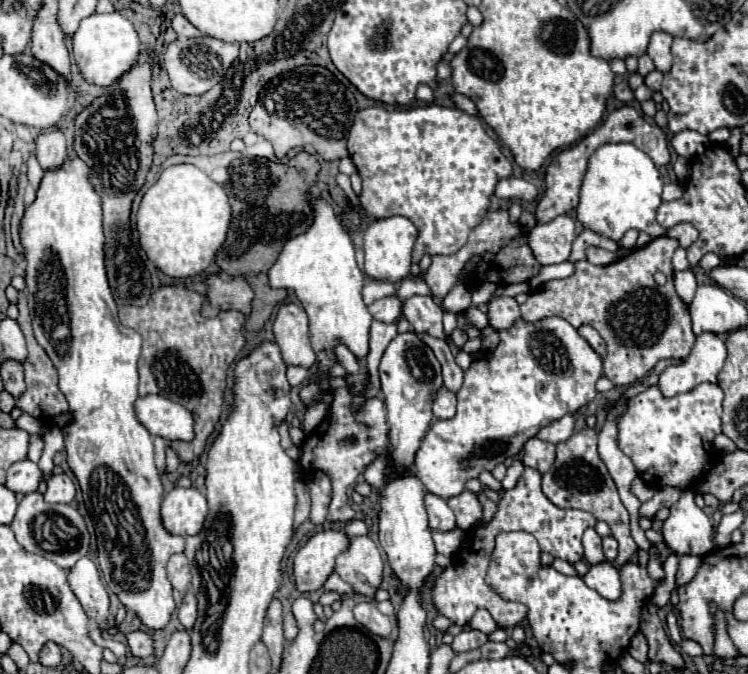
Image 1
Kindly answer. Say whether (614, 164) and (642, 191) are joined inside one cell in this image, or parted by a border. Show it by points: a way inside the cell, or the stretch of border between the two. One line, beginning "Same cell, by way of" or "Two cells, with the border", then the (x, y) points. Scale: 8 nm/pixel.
Same cell, by way of (624, 174)

